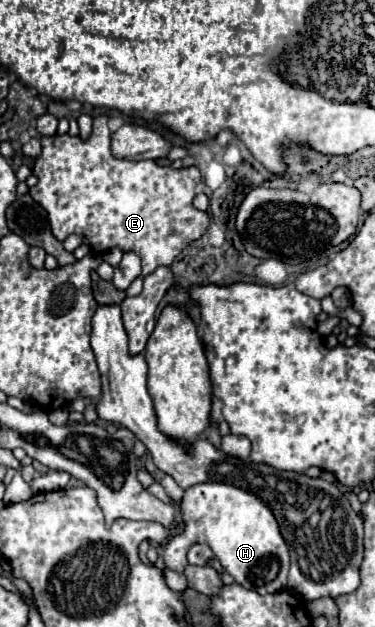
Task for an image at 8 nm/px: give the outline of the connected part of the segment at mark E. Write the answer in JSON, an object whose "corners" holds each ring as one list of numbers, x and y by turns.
{"corners":[[105,116,93,118,93,134,87,142,81,142,81,138,73,138,69,134,43,136,43,152,33,166,33,174,39,178,39,184,33,186,29,194,47,210,53,236,57,240,65,240,69,234,79,234,89,240,97,254,103,254,111,248,119,248,121,252,135,252,143,262,143,276,149,276,159,266,171,266,171,262,187,244,199,240,205,234,209,216,207,212,199,212,193,206,195,186,201,182,201,174,195,166,173,170,171,166,157,166,155,160,131,162,115,158,111,154,109,140,111,132,107,128]]}

